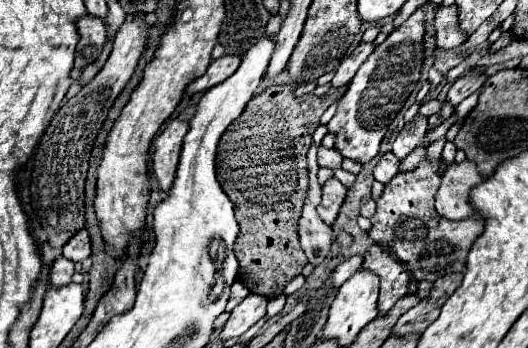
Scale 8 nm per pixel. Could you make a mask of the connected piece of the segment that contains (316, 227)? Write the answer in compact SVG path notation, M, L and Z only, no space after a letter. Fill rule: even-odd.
M316 143L310 145L308 149L308 169L310 169L310 189L304 201L304 209L302 209L302 217L298 221L298 237L300 237L300 245L308 257L308 261L312 265L320 265L324 261L324 257L330 251L330 245L334 241L332 229L318 217L316 207L320 205L320 185L316 181L316 171L318 171L318 163L316 163L316 153L318 153Z

